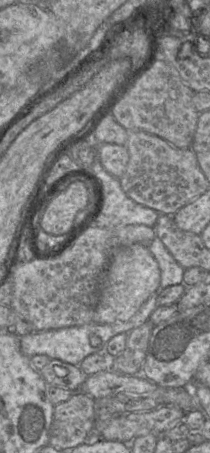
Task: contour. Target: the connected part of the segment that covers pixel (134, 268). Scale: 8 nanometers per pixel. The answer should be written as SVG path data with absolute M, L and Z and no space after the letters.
M131 244L118 247L111 254L111 261L101 284L92 323L112 324L128 321L158 289L160 281L161 272L158 262L148 246Z

